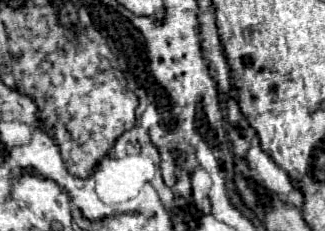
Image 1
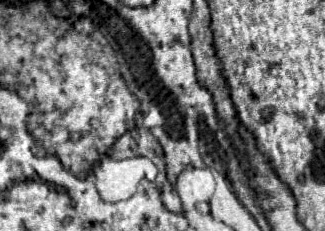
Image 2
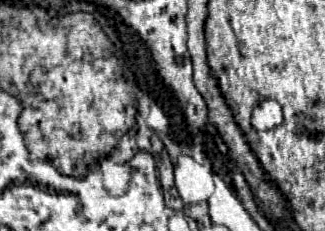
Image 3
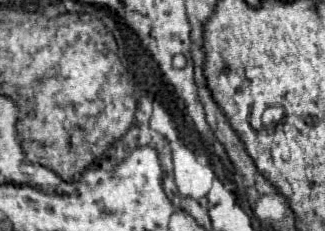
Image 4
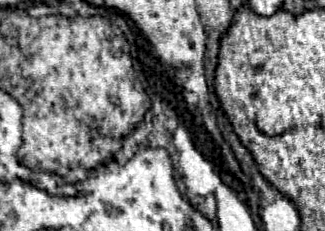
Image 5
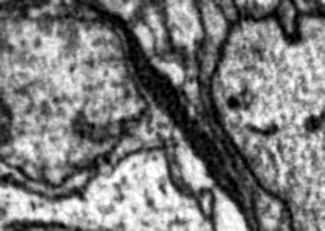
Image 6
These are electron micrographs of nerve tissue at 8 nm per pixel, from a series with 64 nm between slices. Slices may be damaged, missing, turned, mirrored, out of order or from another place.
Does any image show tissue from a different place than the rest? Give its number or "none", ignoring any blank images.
none

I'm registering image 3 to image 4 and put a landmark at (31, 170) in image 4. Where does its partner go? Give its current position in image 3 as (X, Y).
(31, 170)

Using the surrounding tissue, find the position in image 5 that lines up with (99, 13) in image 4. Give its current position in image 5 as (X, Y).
(109, 14)

